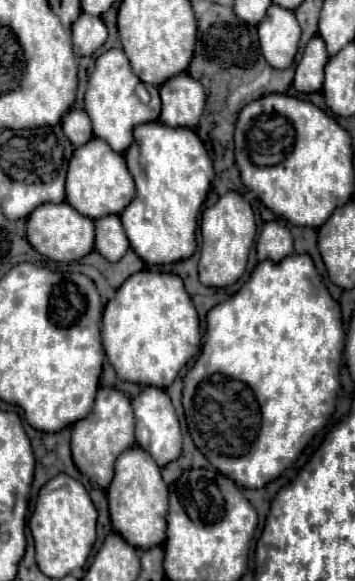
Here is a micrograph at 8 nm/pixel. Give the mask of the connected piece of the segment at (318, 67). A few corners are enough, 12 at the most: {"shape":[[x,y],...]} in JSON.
{"shape":[[320,35],[306,45],[296,67],[300,93],[322,89],[326,45]]}

